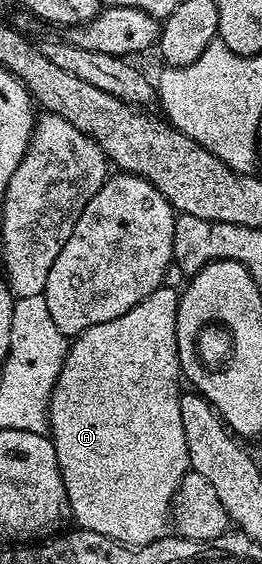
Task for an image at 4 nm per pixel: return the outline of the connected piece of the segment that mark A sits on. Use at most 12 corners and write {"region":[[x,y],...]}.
{"region":[[179,293],[66,350],[49,435],[78,528],[167,535],[191,471]]}

